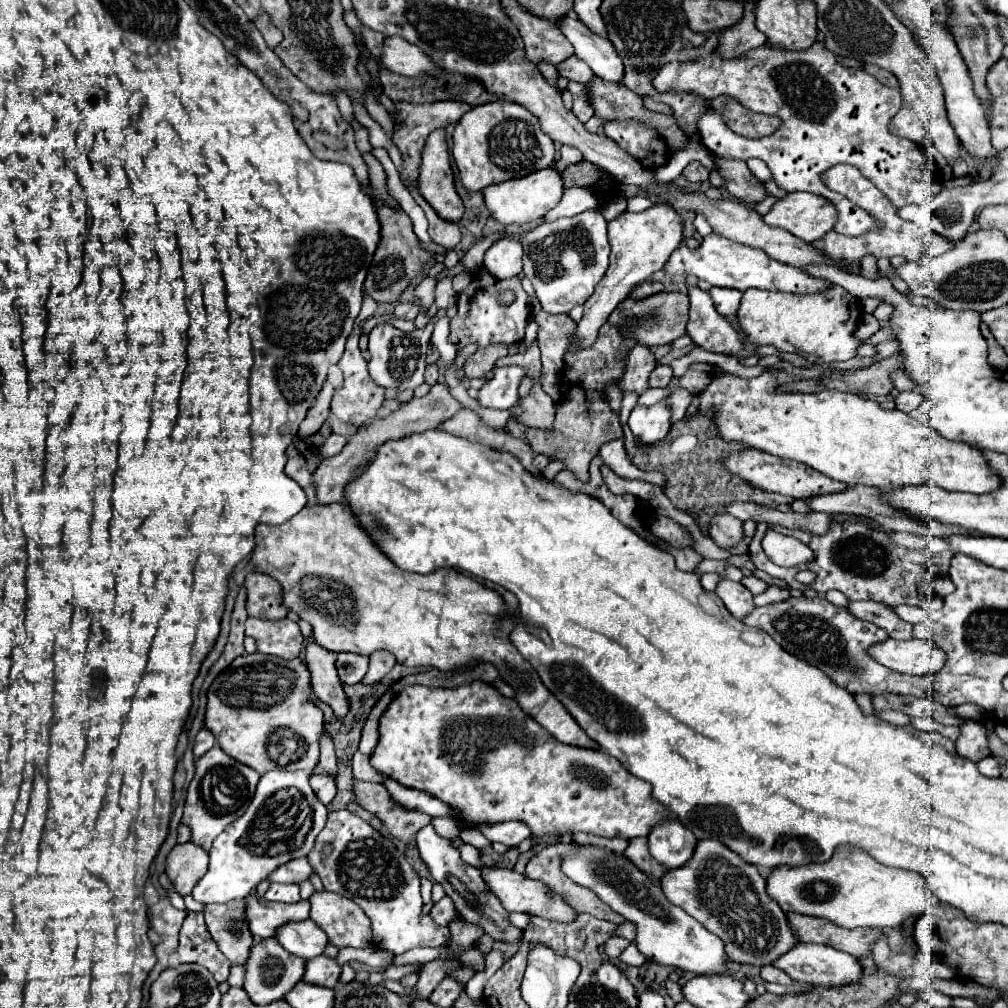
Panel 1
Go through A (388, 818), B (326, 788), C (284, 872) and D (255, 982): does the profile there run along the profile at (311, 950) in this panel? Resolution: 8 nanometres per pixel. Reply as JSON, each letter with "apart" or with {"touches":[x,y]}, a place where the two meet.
{"A":"apart","B":"apart","C":"apart","D":{"touches":[287,950]}}

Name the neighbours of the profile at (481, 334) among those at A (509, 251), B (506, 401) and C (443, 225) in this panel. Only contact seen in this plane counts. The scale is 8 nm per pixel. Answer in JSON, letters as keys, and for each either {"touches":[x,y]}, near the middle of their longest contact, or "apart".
{"A":{"touches":[497,278]},"B":"apart","C":"apart"}

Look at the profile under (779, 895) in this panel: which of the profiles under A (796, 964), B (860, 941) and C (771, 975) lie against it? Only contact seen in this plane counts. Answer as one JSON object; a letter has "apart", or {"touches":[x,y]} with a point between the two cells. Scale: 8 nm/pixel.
{"A":"apart","B":{"touches":[831,921]},"C":"apart"}

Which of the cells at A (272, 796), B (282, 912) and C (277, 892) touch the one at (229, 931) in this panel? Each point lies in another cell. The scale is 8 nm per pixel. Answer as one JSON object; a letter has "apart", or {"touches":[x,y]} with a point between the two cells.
{"A":{"touches":[223,902]},"B":{"touches":[245,918]},"C":"apart"}

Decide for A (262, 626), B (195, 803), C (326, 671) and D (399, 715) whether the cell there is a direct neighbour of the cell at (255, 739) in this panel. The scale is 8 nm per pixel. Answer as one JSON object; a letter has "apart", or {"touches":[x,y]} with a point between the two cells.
{"A":{"touches":[277,655]},"B":{"touches":[237,760]},"C":{"touches":[309,677]},"D":"apart"}

